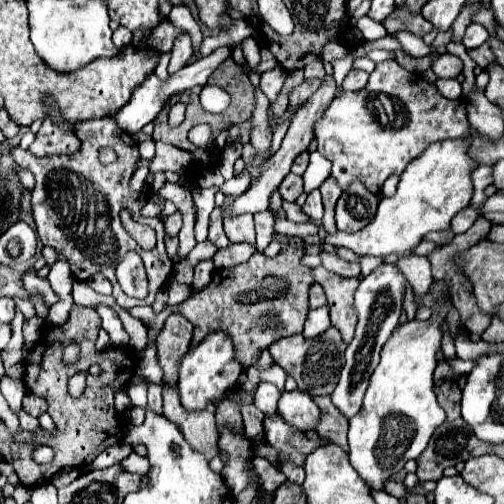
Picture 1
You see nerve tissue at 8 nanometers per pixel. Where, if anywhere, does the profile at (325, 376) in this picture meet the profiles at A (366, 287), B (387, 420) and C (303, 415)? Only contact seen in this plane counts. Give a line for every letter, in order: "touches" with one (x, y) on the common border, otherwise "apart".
A: touches (341, 370)
B: apart
C: touches (304, 392)

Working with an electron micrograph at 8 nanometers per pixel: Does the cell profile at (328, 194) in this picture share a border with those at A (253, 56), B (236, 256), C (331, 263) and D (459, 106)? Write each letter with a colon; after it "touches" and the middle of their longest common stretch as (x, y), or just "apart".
A: apart
B: apart
C: apart
D: touches (336, 181)

